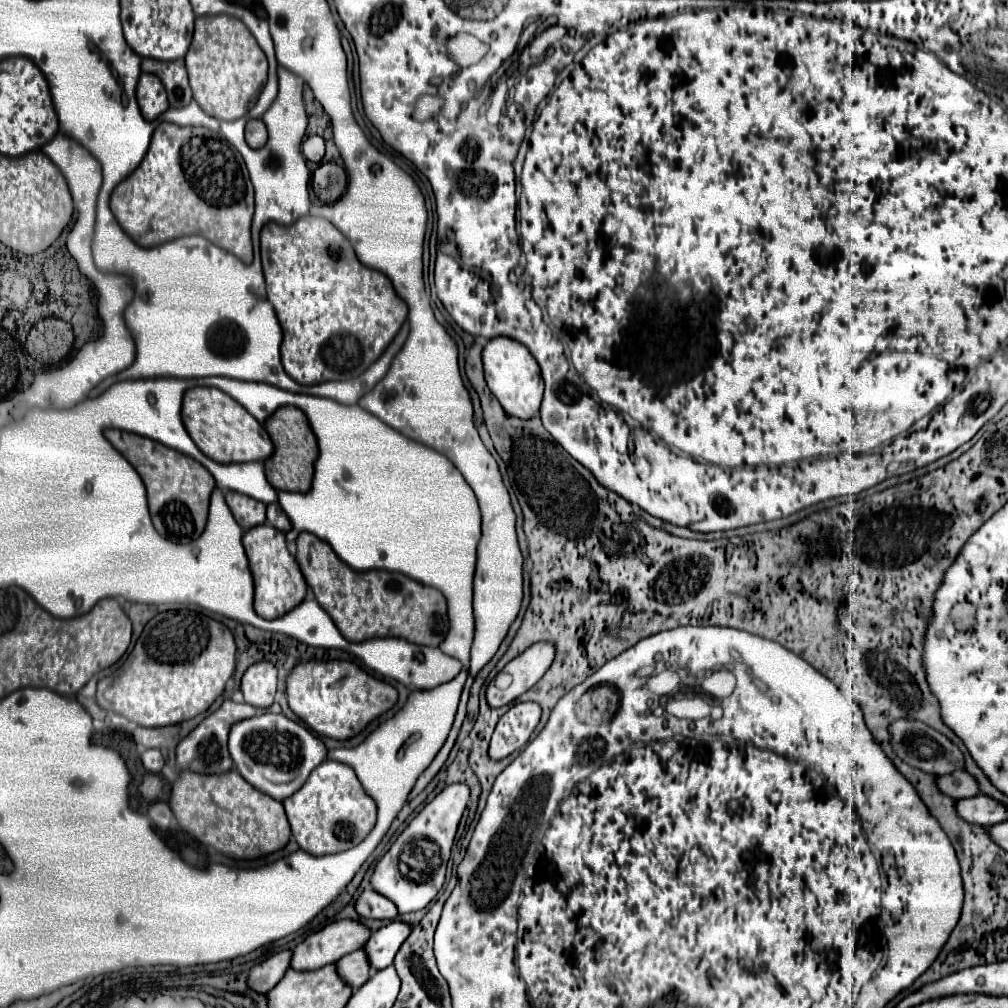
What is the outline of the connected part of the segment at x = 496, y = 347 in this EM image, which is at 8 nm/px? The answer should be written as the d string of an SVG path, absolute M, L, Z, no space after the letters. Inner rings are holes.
M506 337L490 339L484 347L482 361L484 361L486 383L508 415L530 419L540 411L540 403L544 395L544 379L540 375L540 367L536 359L530 355L530 351L522 343L514 339L506 339Z

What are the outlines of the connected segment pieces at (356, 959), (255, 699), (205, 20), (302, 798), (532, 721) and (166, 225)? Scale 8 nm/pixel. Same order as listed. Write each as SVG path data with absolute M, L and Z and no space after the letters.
M364 949L344 955L336 965L338 965L338 973L354 989L358 989L364 981L368 981L370 969L372 969L370 963L368 963L368 955L366 955Z
M260 661L252 667L242 677L242 693L246 703L258 707L258 709L268 709L274 703L278 687L278 671L272 663Z
M228 15L198 17L194 39L184 57L190 87L196 103L218 121L246 117L262 85L266 83L268 61L246 25Z
M338 761L320 763L292 797L284 799L292 835L300 849L312 855L330 855L364 841L376 825L376 803L360 785L352 767Z
M532 701L514 703L498 721L490 741L490 757L504 759L520 751L540 721L540 705Z
M160 123L138 169L128 179L116 185L110 199L110 209L120 227L140 247L154 247L184 235L202 235L210 243L236 255L244 263L252 263L250 223L254 215L254 189L248 177L248 169L242 155L224 137L210 129Z

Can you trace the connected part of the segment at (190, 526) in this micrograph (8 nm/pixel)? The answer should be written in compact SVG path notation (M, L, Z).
M108 429L104 435L142 477L148 491L150 517L156 531L164 539L174 543L190 543L198 539L204 531L210 495L216 487L212 473L204 469L198 461L190 459L188 455L168 449L148 437L140 437L136 433L126 433L118 429Z

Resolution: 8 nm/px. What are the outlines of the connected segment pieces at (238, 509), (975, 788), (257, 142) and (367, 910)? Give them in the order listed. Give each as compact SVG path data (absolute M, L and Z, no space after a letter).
M228 491L226 493L226 503L228 503L234 519L242 527L242 531L248 531L248 529L252 529L256 525L262 525L266 521L266 505L248 497L248 495Z
M954 771L948 775L938 777L938 787L954 797L954 799L964 799L964 797L976 797L980 793L978 781L968 773L968 771Z
M248 119L246 123L246 143L252 149L260 149L264 147L268 135L266 135L266 125L260 119Z
M372 887L364 889L364 893L356 901L356 911L366 919L396 919L398 917L396 905L384 895L376 893Z

